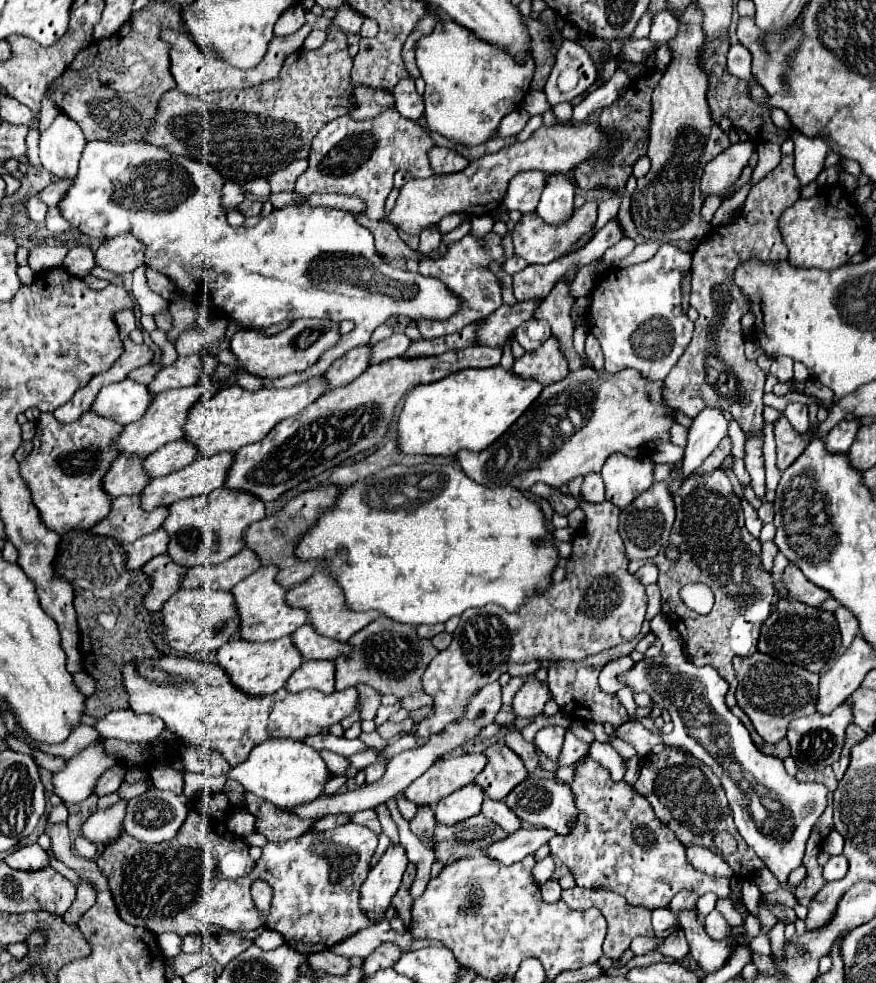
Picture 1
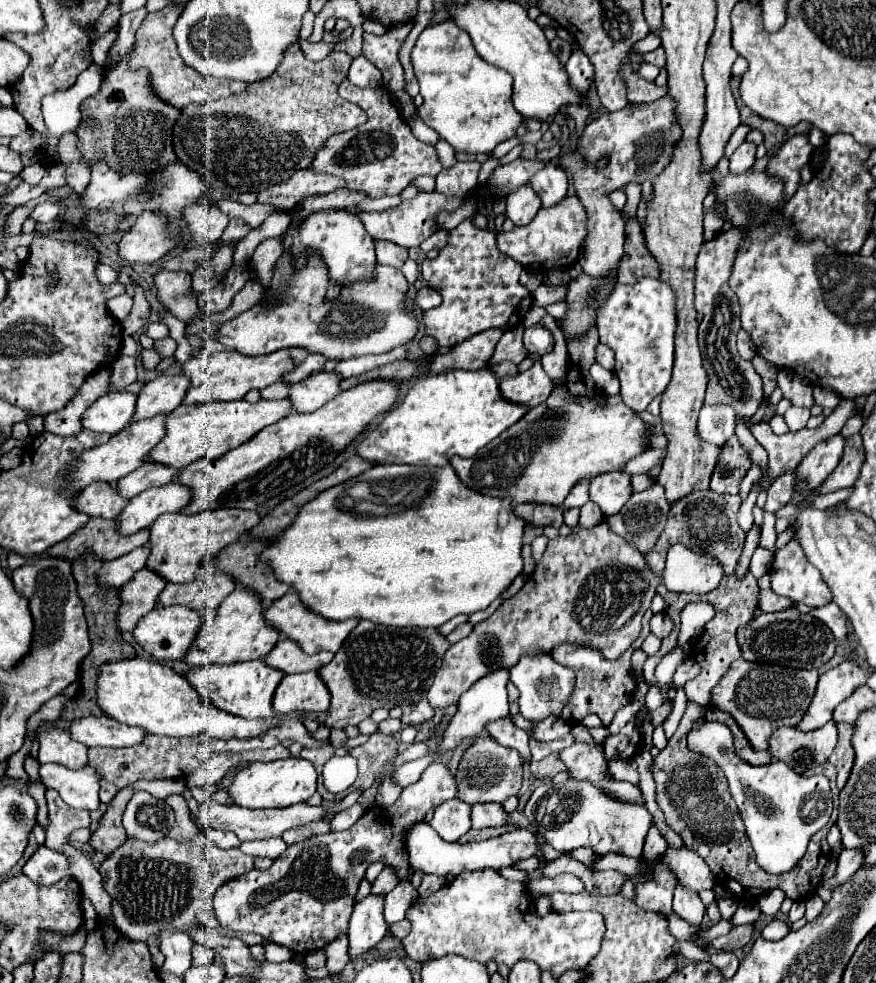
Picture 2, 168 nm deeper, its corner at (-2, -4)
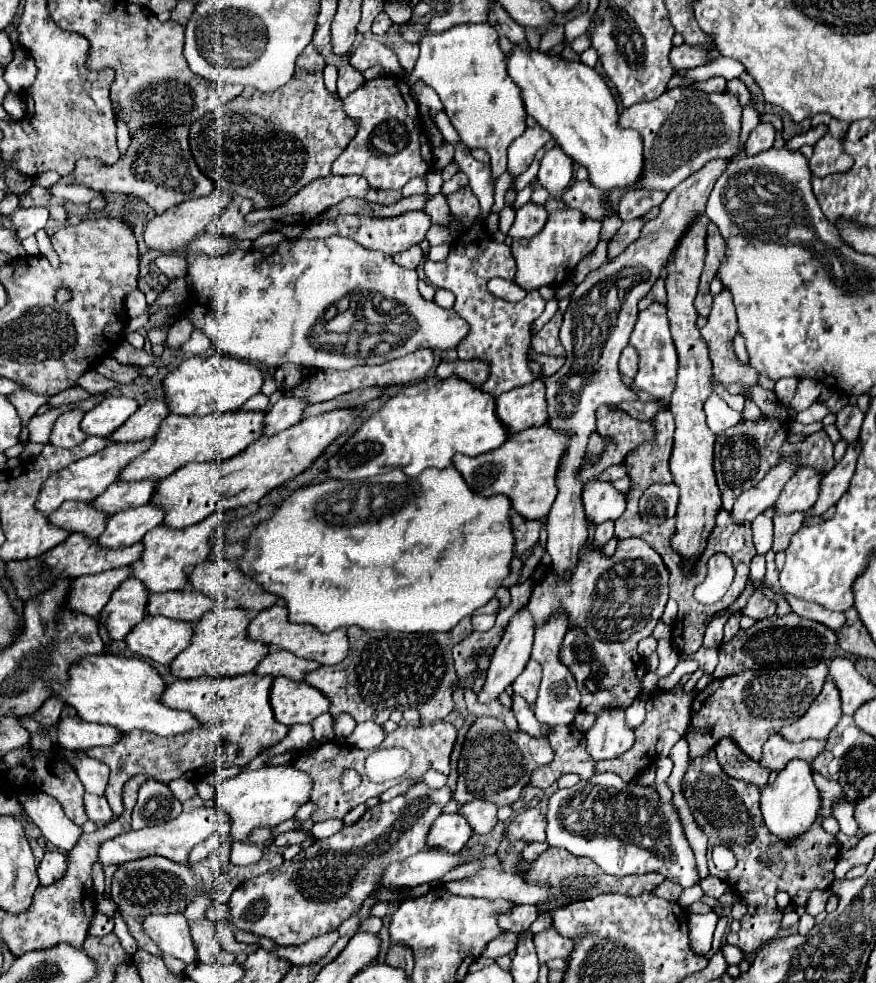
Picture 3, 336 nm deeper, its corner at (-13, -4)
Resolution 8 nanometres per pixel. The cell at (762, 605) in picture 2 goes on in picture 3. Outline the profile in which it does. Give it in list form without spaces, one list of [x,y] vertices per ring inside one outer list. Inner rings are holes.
[[[756,590],[742,612],[756,620],[764,620],[776,612],[776,602],[768,602],[768,598],[764,598],[764,594],[760,594],[760,590]]]

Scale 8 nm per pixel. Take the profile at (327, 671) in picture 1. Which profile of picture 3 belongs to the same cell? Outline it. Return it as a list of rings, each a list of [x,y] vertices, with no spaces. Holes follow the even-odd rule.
[[[276,678],[270,688],[270,704],[276,720],[292,724],[308,724],[316,716],[328,712],[328,698],[308,682],[292,682],[290,678]]]

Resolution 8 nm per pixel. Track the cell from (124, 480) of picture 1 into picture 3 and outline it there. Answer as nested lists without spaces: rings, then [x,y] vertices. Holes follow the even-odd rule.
[[[64,502],[64,506],[60,506],[48,516],[52,524],[70,532],[82,532],[88,538],[98,538],[104,532],[108,518],[108,514],[92,510],[90,502]]]

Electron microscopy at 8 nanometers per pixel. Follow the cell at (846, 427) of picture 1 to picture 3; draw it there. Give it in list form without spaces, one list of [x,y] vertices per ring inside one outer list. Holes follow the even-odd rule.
[[[802,466],[776,500],[776,514],[788,514],[794,510],[808,514],[808,510],[812,510],[812,502],[816,502],[816,494],[820,494],[822,478],[824,474],[812,470],[812,466]]]

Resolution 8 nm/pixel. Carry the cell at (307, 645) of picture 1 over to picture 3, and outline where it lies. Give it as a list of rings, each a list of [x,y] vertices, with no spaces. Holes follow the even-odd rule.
[[[276,650],[270,652],[258,666],[256,674],[270,674],[270,676],[286,676],[290,680],[302,680],[312,670],[318,670],[318,662],[304,662],[304,658],[296,658],[294,654],[288,654],[288,650]]]

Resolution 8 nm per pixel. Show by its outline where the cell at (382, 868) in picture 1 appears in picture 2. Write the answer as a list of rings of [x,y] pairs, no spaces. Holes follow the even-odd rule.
[[[367,896],[359,904],[349,920],[349,960],[361,958],[377,942],[383,940],[387,922],[383,920],[383,896]]]

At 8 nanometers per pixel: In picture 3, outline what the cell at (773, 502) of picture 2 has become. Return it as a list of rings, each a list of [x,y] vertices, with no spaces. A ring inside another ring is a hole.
[[[800,512],[774,516],[774,546],[772,546],[774,552],[786,550],[792,534],[800,530],[802,520],[804,520],[804,514],[800,514]]]

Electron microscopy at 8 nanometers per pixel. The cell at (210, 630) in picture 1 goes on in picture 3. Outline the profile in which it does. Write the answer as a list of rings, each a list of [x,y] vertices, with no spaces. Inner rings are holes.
[[[160,614],[146,616],[126,636],[126,644],[132,652],[168,666],[182,650],[188,648],[192,630],[192,622],[178,622],[176,618],[164,618]]]

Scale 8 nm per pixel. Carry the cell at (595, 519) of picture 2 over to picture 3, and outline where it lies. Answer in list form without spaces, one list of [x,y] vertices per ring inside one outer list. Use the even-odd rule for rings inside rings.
[[[602,522],[602,524],[596,526],[594,544],[596,546],[604,546],[612,536],[614,536],[614,522]]]

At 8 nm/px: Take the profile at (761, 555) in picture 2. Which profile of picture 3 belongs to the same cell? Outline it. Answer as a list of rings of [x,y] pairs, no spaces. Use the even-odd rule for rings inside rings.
[[[757,554],[750,565],[750,576],[753,579],[763,579],[766,573],[766,560],[764,555]]]

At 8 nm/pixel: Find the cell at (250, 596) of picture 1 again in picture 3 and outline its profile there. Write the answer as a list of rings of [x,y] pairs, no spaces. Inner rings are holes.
[[[210,610],[194,626],[194,636],[190,646],[174,658],[170,664],[176,678],[198,678],[198,676],[238,676],[252,672],[256,664],[270,652],[264,642],[252,642],[248,638],[248,622],[252,616],[248,610]]]

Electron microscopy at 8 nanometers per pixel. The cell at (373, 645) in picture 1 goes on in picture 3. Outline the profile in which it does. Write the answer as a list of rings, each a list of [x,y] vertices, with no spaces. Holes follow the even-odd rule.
[[[464,618],[456,628],[442,634],[374,632],[350,626],[350,652],[346,660],[336,666],[320,666],[304,680],[330,698],[332,716],[350,714],[358,724],[366,720],[384,724],[394,710],[404,712],[408,708],[418,710],[424,722],[442,720],[454,708],[450,692],[450,682],[456,680],[452,648],[468,638],[468,634],[472,634],[470,618]]]

